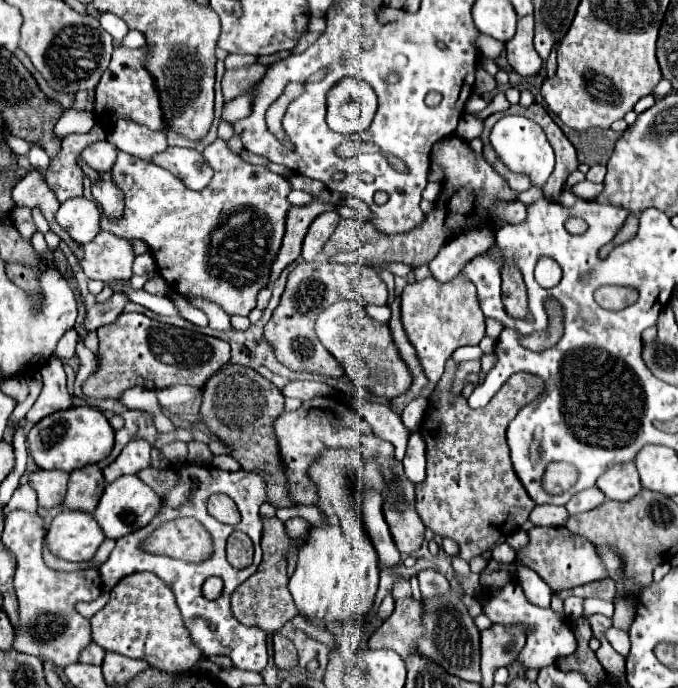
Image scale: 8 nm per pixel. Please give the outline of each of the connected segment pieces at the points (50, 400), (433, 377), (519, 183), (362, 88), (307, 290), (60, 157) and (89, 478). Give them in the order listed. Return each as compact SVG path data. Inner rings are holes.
M51 356L51 360L41 368L41 376L43 376L43 390L25 417L33 424L37 424L41 418L49 416L51 412L73 406L71 394L65 388L65 370L63 370L61 358Z
M463 276L451 282L437 282L435 278L425 278L421 282L405 286L401 294L401 324L417 352L429 382L437 384L447 358L461 346L475 346L485 336L485 316L479 308L475 286Z
M493 114L485 120L485 126L483 126L483 132L481 132L481 140L483 140L483 156L492 165L492 167L507 181L511 189L517 192L523 192L531 187L531 181L528 176L515 174L511 172L500 160L498 156L495 156L491 144L489 144L489 132L493 128L493 124L501 118L503 114Z
M355 78L339 80L327 94L327 124L339 134L359 134L369 128L377 110L373 88Z
M301 262L291 270L285 292L281 296L281 302L275 308L271 320L267 322L263 338L271 344L275 358L281 364L285 364L287 368L339 378L339 376L343 376L343 368L331 356L331 352L327 348L323 348L323 344L317 340L317 334L313 328L317 316L327 306L331 306L335 300L341 300L341 298L355 300L361 306L367 306L367 304L385 306L387 294L389 292L387 292L385 282L369 266L333 264L333 262Z
M95 124L87 134L67 134L63 138L61 152L51 160L51 166L45 174L47 186L55 192L59 202L83 194L83 170L77 164L79 154L93 142L105 140L107 132L99 124Z
M87 464L71 472L65 506L71 510L93 512L103 494L103 488L105 488L105 478L101 468L97 464Z

